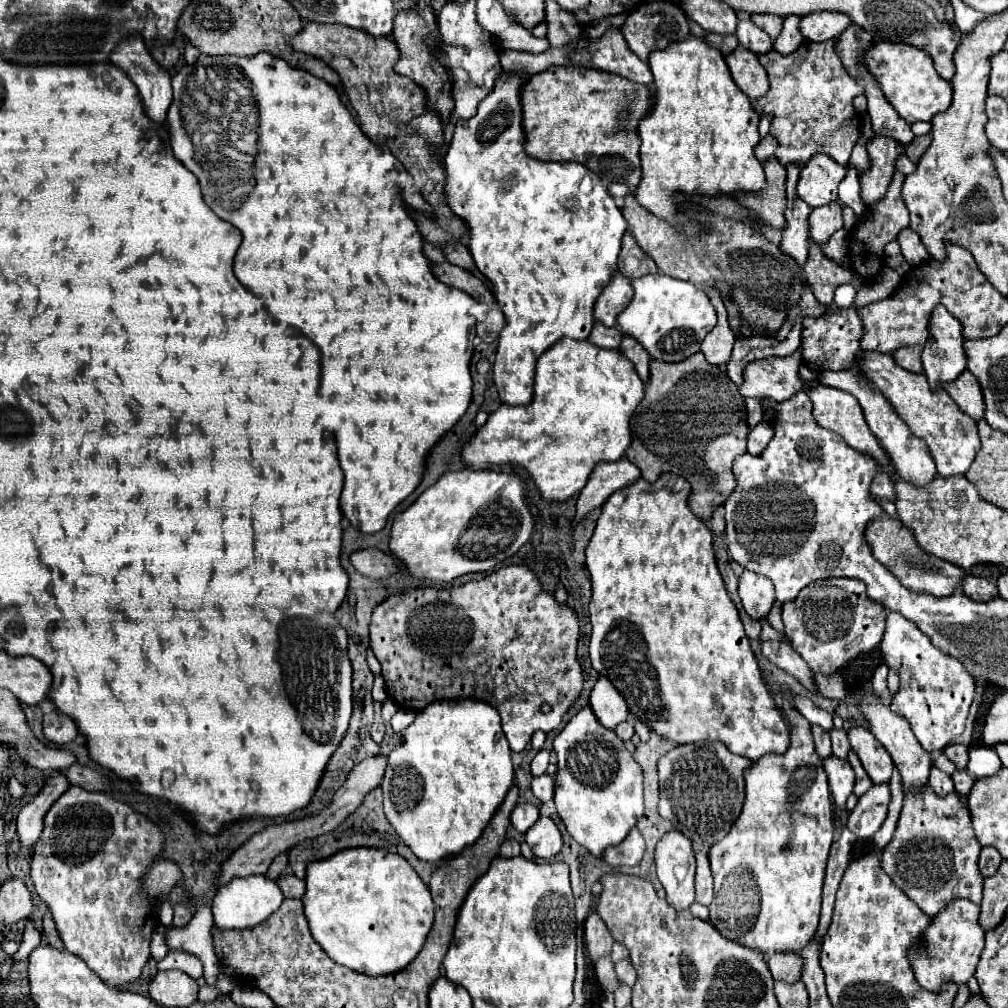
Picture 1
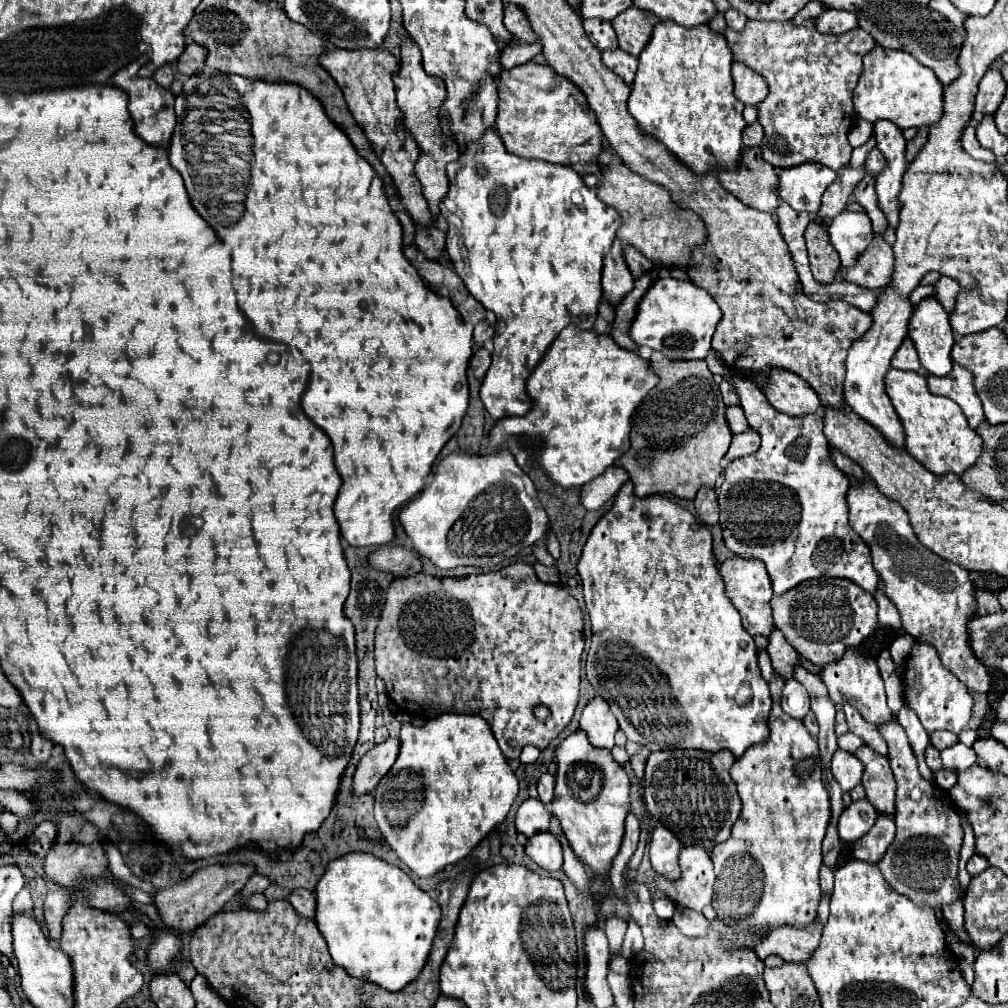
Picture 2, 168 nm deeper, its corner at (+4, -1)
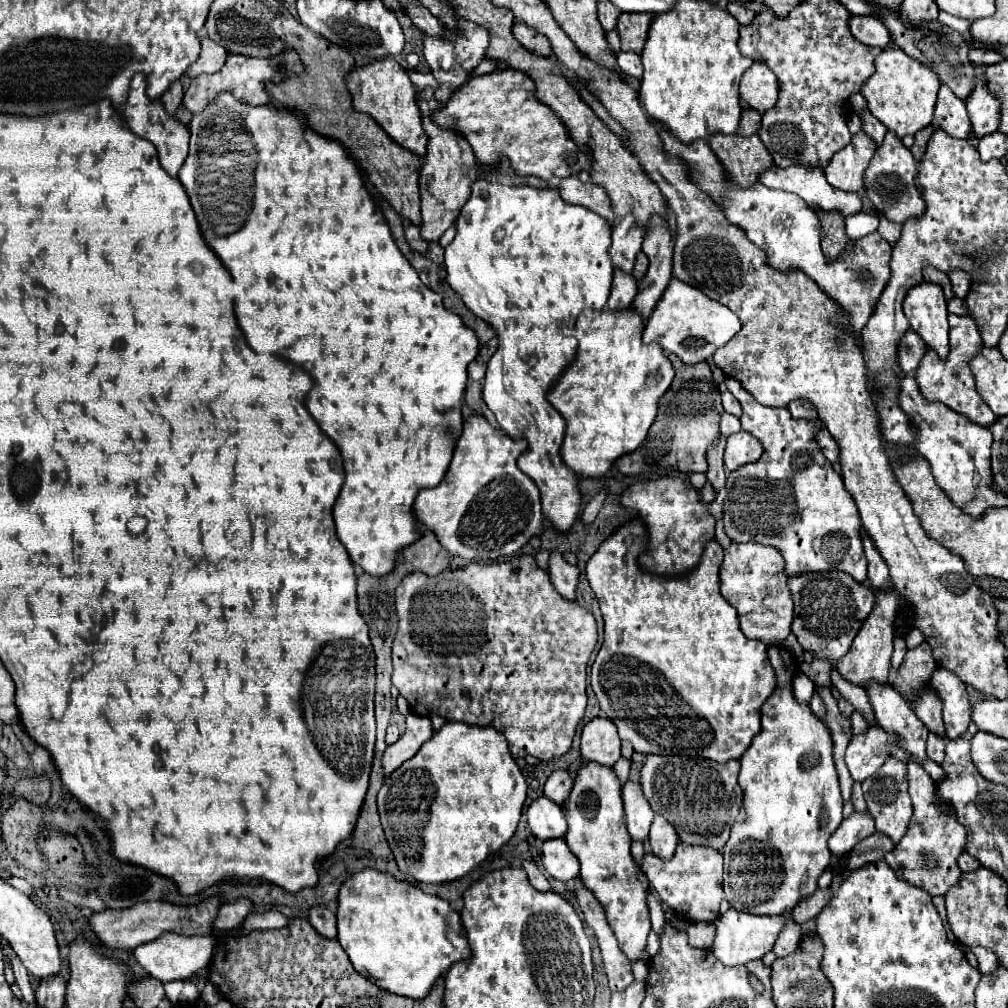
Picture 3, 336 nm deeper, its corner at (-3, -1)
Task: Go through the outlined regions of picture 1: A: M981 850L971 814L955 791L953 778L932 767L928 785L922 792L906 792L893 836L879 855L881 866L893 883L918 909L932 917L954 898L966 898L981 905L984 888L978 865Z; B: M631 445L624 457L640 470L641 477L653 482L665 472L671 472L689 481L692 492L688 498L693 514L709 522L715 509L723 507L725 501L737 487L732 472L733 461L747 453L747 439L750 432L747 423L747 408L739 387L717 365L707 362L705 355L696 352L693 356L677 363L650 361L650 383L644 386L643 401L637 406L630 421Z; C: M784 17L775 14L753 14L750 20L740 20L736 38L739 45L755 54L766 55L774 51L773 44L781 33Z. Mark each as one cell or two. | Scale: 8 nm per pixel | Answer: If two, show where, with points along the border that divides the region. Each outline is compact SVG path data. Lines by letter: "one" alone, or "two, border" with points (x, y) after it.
A: two, border (928, 785), (938, 796), (944, 796), (955, 791)
B: one
C: two, border (751, 21), (763, 30), (774, 40)

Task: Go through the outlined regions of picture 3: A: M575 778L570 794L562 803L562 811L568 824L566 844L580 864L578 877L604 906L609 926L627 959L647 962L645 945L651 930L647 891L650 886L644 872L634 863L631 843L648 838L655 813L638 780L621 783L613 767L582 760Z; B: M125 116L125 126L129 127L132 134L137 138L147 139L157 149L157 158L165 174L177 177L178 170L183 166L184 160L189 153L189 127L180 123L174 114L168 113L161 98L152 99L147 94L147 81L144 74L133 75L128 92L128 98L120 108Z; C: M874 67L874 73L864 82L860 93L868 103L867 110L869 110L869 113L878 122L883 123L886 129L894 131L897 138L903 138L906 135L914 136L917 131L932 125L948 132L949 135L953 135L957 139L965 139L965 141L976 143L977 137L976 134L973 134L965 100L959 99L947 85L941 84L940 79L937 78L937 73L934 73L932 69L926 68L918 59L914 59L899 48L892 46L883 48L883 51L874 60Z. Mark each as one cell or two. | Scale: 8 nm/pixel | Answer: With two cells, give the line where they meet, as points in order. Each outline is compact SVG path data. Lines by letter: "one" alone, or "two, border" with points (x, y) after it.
A: two, border (623, 784), (621, 796), (625, 825), (629, 836), (633, 840)
B: one
C: two, border (941, 84), (937, 92), (931, 124)

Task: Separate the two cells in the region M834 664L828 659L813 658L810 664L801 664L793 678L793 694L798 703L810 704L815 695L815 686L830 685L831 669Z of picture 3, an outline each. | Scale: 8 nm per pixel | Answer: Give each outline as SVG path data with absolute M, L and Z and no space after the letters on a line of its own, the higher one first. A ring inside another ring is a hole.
M813 658L812 663L801 664L799 669L801 669L805 675L808 675L809 679L812 679L815 686L829 687L831 682L831 669L833 667L834 664L831 663L831 660Z
M798 669L793 678L793 694L798 703L810 704L812 696L815 695L815 683L805 675L801 669Z

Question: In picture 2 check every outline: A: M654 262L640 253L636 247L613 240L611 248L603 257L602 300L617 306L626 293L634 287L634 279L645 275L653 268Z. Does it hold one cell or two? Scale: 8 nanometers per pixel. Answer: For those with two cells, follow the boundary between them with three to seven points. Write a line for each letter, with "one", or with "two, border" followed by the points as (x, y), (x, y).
A: two, border (625, 245), (623, 247), (624, 261), (628, 271), (634, 278)

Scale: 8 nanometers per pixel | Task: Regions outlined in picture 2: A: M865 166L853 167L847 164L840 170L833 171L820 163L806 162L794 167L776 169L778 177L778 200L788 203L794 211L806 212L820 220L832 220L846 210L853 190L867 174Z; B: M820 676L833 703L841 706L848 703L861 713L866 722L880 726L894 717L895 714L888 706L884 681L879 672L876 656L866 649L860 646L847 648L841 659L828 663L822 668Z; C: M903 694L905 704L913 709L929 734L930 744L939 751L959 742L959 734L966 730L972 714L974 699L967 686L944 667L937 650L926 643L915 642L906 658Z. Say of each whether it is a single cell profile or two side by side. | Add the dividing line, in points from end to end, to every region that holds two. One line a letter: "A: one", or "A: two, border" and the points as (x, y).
A: two, border (836, 172), (832, 182), (822, 193), (821, 205), (814, 216)
B: one
C: two, border (929, 734), (935, 730), (946, 729), (957, 736)

